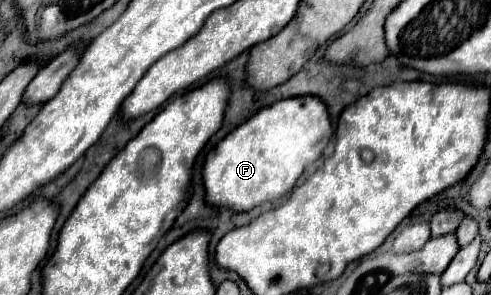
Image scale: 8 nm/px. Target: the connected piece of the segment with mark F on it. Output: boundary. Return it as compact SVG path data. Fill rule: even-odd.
M302 95L280 99L230 131L230 135L208 153L202 171L206 201L218 207L228 205L230 209L258 207L264 201L276 201L294 187L306 165L322 155L330 139L334 139L334 129L328 105L320 97Z

